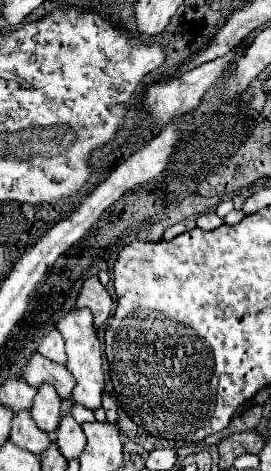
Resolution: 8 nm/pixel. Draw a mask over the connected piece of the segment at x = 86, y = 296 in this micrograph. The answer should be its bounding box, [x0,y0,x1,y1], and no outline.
[77,277,111,329]

